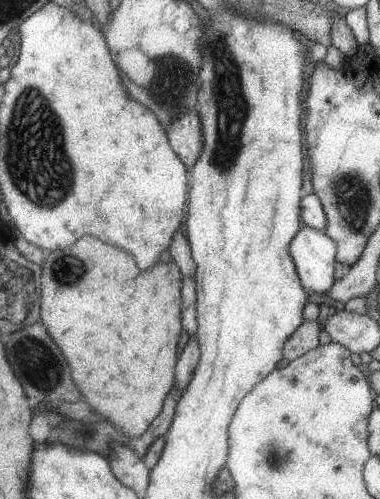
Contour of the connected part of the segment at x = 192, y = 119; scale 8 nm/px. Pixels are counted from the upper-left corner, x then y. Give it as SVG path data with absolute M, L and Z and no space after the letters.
M198 108L176 118L165 131L176 154L191 170L204 149L203 125Z

